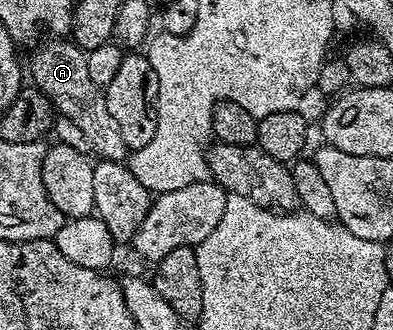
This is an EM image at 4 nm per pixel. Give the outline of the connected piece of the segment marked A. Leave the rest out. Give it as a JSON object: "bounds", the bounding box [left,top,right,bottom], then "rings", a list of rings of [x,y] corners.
{"bounds":[28,37,128,160],"rings":[[[50,37],[34,51],[28,63],[28,75],[33,86],[43,91],[54,106],[55,112],[62,115],[86,138],[85,146],[95,156],[103,159],[125,160],[128,149],[124,145],[124,137],[120,137],[120,129],[116,126],[112,113],[108,113],[106,96],[103,88],[92,85],[92,76],[88,73],[86,52],[77,43],[66,37]]]}

